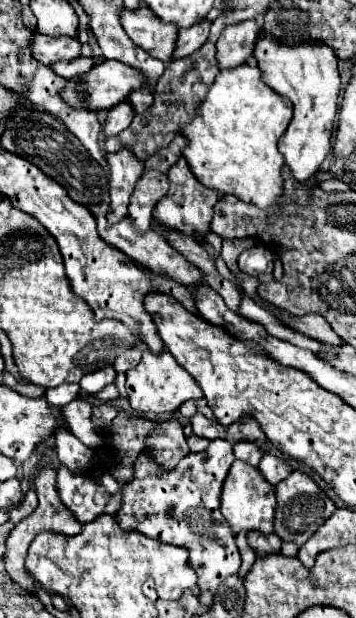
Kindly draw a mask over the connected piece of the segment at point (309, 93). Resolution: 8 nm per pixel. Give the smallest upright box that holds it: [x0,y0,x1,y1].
[254,34,340,182]

